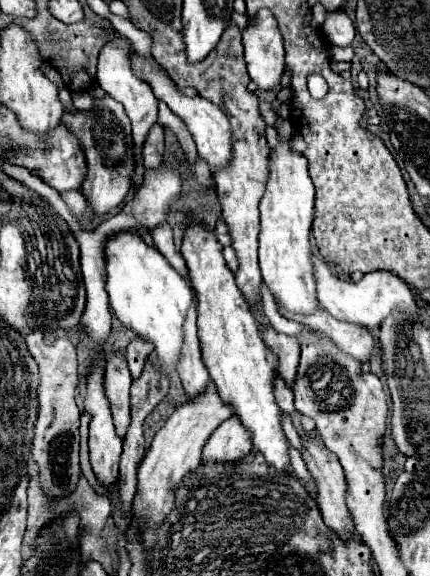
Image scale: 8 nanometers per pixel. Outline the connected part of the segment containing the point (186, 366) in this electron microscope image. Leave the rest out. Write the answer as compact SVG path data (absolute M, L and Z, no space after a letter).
M191 302L191 310L187 312L187 318L183 324L183 350L179 356L179 376L189 398L199 396L209 382L209 372L203 366L201 350L199 350L195 308L197 308L197 302Z

